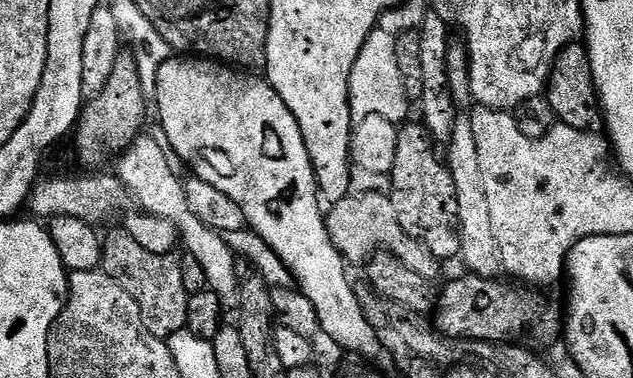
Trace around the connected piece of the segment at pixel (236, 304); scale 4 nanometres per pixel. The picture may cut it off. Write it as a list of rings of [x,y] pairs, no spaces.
[[[142,135],[133,140],[130,145],[118,156],[116,178],[124,192],[131,195],[135,204],[144,214],[157,216],[171,222],[178,233],[180,244],[189,255],[199,261],[199,265],[206,273],[206,284],[210,292],[215,295],[222,308],[233,315],[240,312],[241,291],[238,283],[237,261],[234,250],[224,241],[222,234],[202,223],[197,216],[188,209],[182,190],[170,187],[166,182],[165,171],[167,161],[166,150],[148,135]]]

